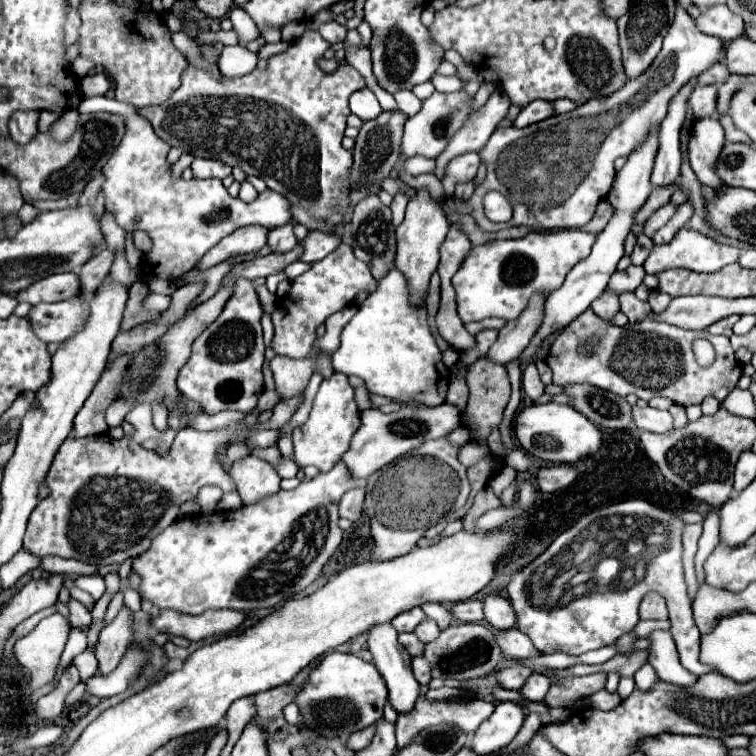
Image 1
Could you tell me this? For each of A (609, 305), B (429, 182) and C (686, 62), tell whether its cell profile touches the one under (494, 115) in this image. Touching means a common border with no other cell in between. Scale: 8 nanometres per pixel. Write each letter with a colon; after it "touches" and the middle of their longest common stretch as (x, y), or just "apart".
A: apart
B: touches (437, 177)
C: touches (488, 139)

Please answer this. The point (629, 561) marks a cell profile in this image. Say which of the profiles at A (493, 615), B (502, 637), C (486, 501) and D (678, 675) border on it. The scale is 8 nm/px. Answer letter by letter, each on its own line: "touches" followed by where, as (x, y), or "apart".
A: touches (513, 609)
B: touches (529, 638)
C: apart
D: touches (679, 656)

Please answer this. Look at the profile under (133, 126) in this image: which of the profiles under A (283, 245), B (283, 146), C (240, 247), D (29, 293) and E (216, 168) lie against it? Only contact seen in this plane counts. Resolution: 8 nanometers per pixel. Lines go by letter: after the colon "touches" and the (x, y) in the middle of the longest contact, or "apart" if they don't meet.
A: touches (280, 225)
B: touches (153, 128)
C: touches (228, 235)
D: apart
E: touches (207, 177)

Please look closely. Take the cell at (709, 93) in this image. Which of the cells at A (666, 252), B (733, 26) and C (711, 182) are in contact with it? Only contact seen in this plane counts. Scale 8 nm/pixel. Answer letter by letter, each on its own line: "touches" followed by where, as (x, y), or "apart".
A: apart
B: apart
C: touches (706, 117)

